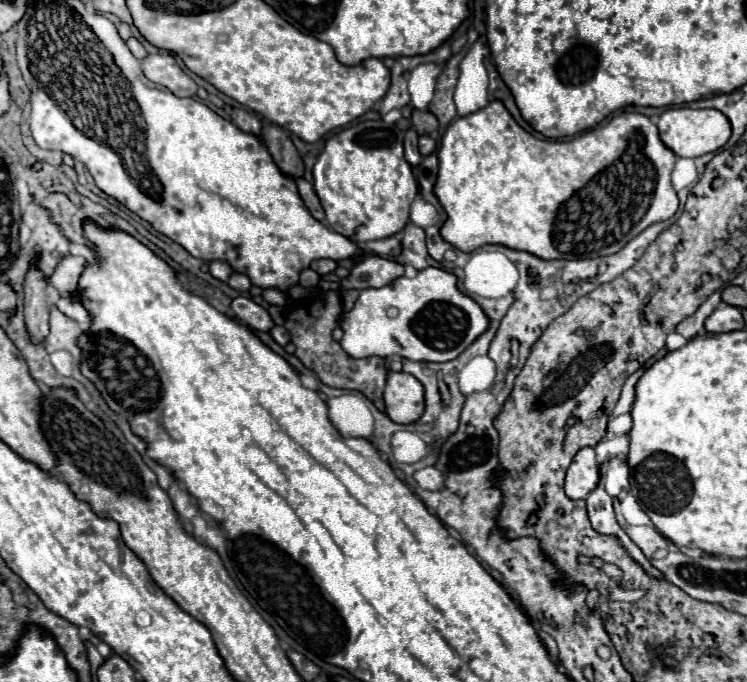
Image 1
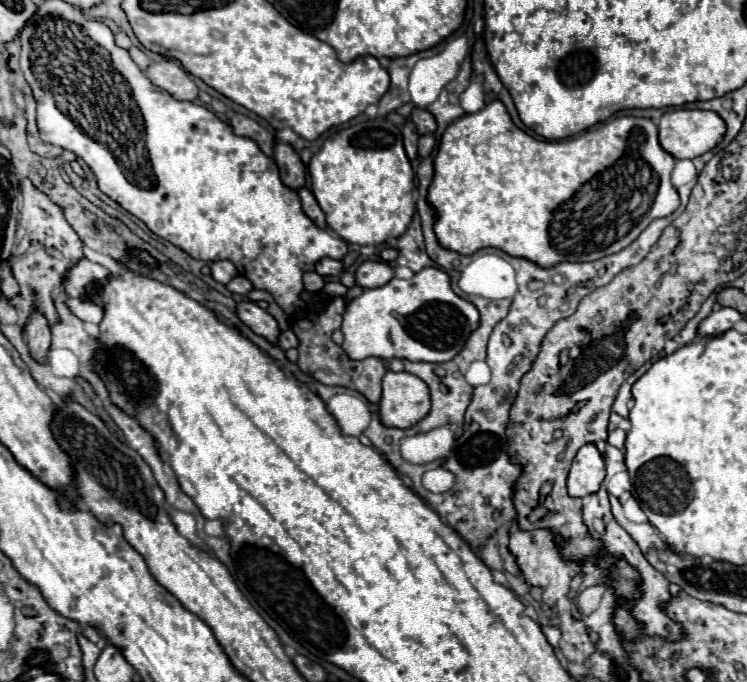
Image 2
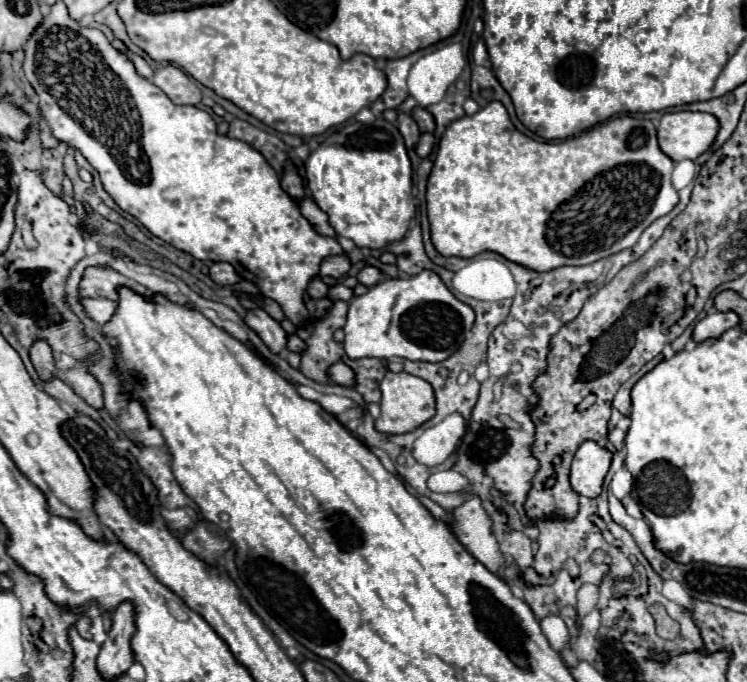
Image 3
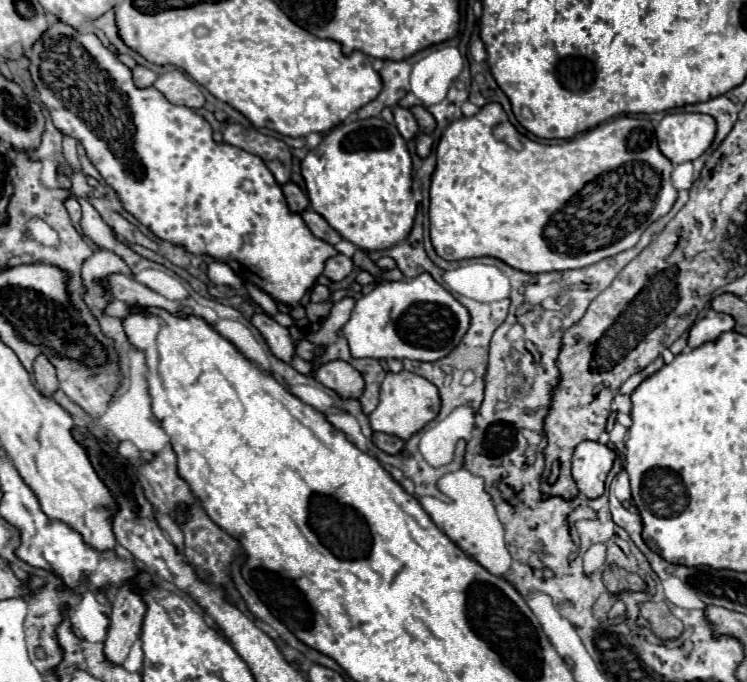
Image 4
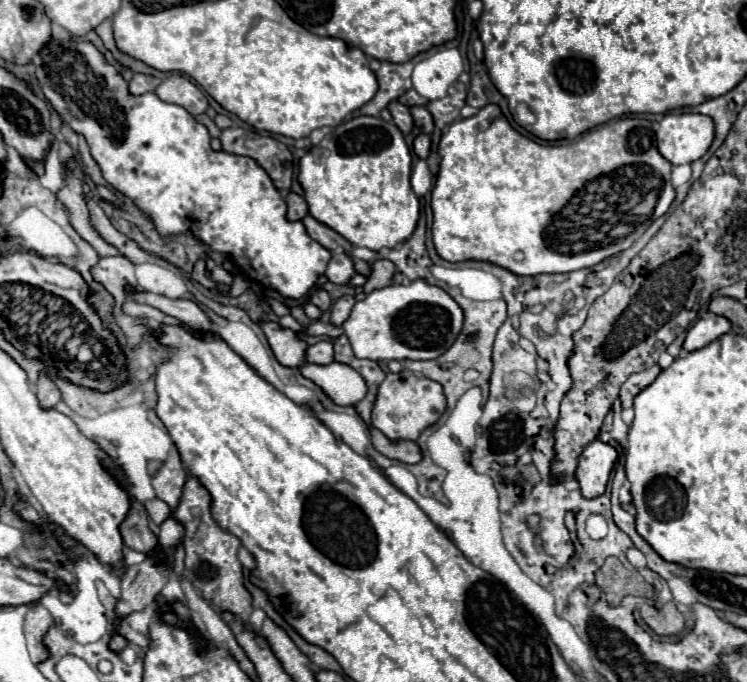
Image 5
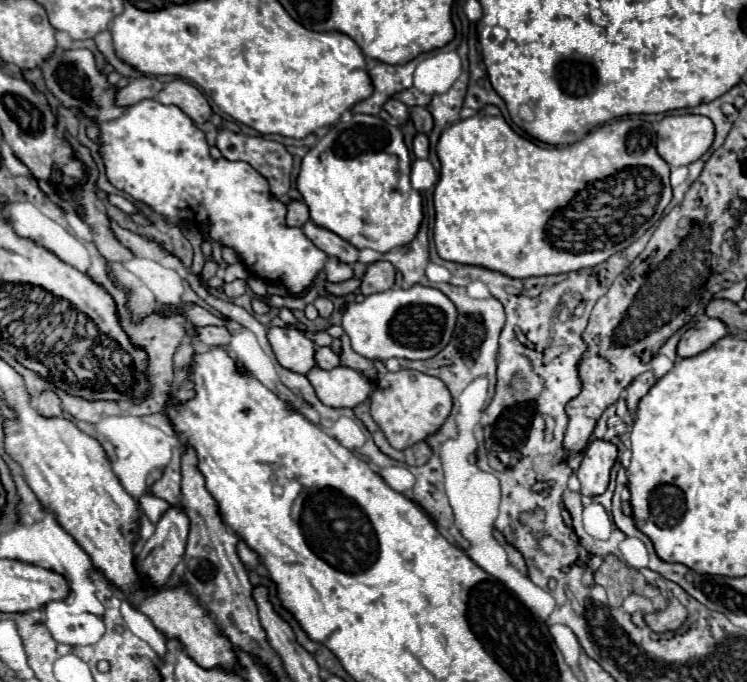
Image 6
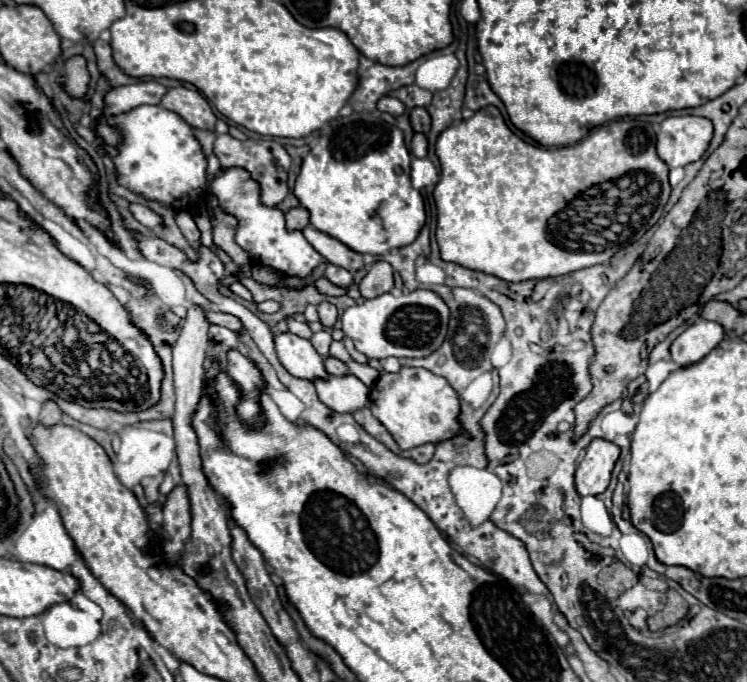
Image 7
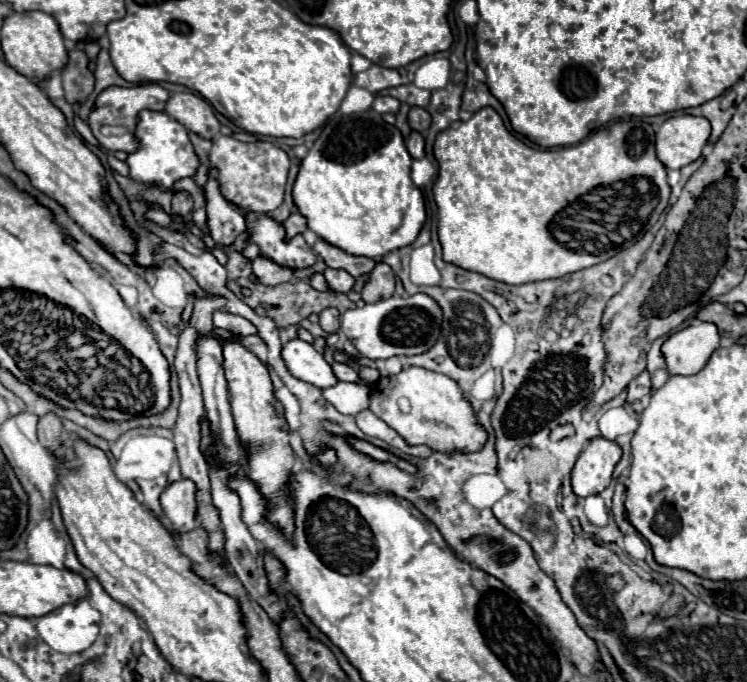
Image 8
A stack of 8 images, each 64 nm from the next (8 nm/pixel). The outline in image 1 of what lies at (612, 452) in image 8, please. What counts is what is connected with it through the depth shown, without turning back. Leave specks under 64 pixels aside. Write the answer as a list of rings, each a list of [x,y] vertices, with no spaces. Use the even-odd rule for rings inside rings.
[[[582,448],[574,456],[574,460],[566,472],[566,484],[564,484],[566,496],[570,500],[586,498],[598,486],[598,480],[600,480],[600,468],[596,464],[594,450]]]

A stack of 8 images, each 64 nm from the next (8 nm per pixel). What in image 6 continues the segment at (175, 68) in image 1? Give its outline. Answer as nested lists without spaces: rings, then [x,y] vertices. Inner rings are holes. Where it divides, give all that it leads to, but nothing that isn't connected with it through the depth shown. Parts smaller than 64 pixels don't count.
[[[176,78],[172,82],[168,82],[156,96],[158,102],[162,104],[174,104],[180,110],[184,110],[196,124],[202,124],[204,120],[210,120],[212,108],[208,104],[208,100],[204,98],[204,94],[192,86],[190,82]]]

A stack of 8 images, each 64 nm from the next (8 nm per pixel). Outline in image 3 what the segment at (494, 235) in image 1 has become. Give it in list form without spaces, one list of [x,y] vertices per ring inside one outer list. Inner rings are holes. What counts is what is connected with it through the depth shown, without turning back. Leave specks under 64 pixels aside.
[[[494,100],[488,106],[484,106],[482,110],[478,110],[476,114],[462,116],[460,120],[454,120],[440,138],[434,168],[432,168],[432,174],[428,178],[428,192],[426,192],[432,242],[434,242],[436,250],[440,254],[444,254],[444,256],[474,258],[480,252],[492,250],[492,252],[502,254],[510,262],[522,264],[522,266],[538,270],[538,272],[548,272],[548,270],[560,268],[560,266],[590,264],[590,262],[596,262],[600,258],[608,258],[608,256],[612,256],[612,254],[616,254],[620,250],[626,250],[626,248],[634,246],[638,242],[640,234],[656,218],[668,214],[678,204],[678,192],[670,184],[672,168],[674,168],[674,162],[664,152],[660,152],[660,146],[658,146],[658,140],[656,140],[656,128],[654,128],[654,124],[650,120],[634,120],[630,116],[618,116],[618,118],[612,118],[608,122],[602,122],[602,124],[586,130],[584,134],[580,134],[576,138],[568,138],[564,142],[536,142],[536,140],[524,136],[522,132],[518,132],[514,128],[514,124],[510,122],[510,116],[508,116],[506,108],[502,106],[502,102]]]

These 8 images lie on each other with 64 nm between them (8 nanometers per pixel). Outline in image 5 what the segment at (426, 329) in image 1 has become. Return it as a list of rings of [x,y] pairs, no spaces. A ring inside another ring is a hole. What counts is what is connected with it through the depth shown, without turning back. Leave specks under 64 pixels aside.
[[[418,278],[410,284],[390,284],[386,288],[370,292],[364,300],[356,302],[352,308],[350,318],[342,324],[344,334],[348,336],[352,350],[358,358],[368,360],[434,360],[442,356],[460,334],[460,328],[464,324],[464,312],[462,308],[452,300],[448,292],[444,292],[438,286],[428,284],[424,278]]]

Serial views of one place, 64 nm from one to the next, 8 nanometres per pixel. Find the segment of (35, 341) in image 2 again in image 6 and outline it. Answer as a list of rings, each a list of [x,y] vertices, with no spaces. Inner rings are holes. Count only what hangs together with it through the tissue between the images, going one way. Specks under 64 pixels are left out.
[[[44,390],[38,396],[38,412],[42,416],[60,416],[62,414],[62,408],[60,408],[58,394],[52,392],[52,390]]]

